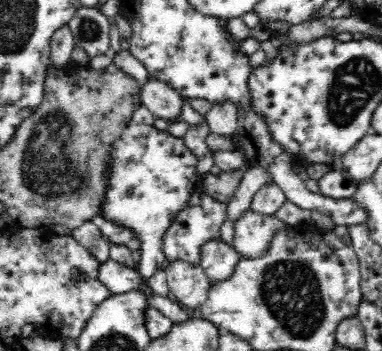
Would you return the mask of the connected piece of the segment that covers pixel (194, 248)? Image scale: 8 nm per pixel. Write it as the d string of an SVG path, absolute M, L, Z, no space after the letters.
M201 187L192 193L187 206L177 213L172 220L172 225L167 229L163 241L163 253L172 261L186 261L187 263L198 265L201 261L202 243L214 237L220 237L220 225L227 219L227 204L220 203L214 198L206 195Z

